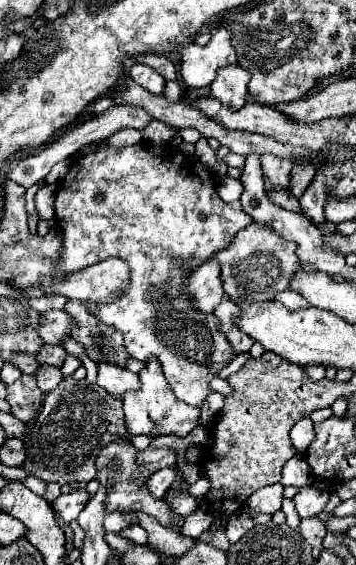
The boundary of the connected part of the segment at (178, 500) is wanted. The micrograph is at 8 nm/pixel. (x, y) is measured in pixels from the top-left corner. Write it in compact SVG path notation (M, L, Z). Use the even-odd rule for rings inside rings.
M169 490L167 504L171 506L173 512L179 512L181 516L193 514L197 510L197 500L193 496L185 494L185 492L173 492L173 490Z

